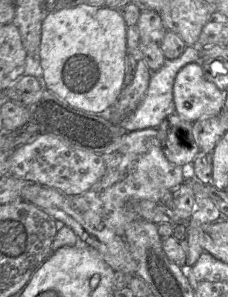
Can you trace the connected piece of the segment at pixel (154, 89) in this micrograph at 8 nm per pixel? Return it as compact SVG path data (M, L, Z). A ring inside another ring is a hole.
M187 46L178 58L166 59L159 70L151 73L143 100L132 113L119 121L125 131L157 128L166 117L175 113L173 101L175 77L182 67L197 62L199 51L198 46Z

